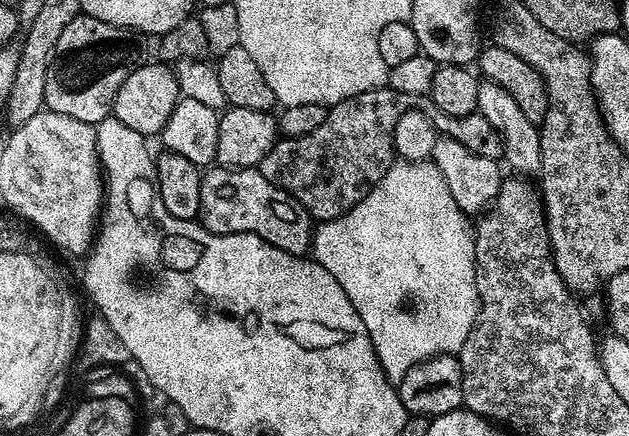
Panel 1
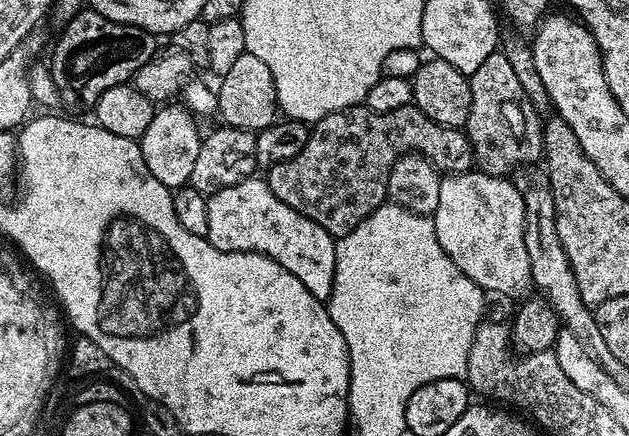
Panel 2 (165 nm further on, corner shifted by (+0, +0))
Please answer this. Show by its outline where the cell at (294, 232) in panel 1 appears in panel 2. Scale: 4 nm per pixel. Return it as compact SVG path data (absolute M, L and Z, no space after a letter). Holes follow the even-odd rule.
M249 178L238 182L234 186L226 186L222 190L212 193L208 197L208 209L206 210L206 226L208 227L207 240L212 243L218 250L226 250L227 252L257 252L263 256L274 258L274 262L278 262L278 266L286 266L286 270L290 270L290 274L294 274L298 278L298 282L302 282L302 286L306 286L306 290L310 290L310 294L314 294L314 298L327 301L332 293L334 286L334 258L336 257L336 240L326 230L322 230L322 226L318 226L318 222L314 222L310 218L306 218L306 214L302 214L298 210L294 210L290 206L286 206L286 202L282 202L282 198L274 198L274 190L270 190L267 179Z

